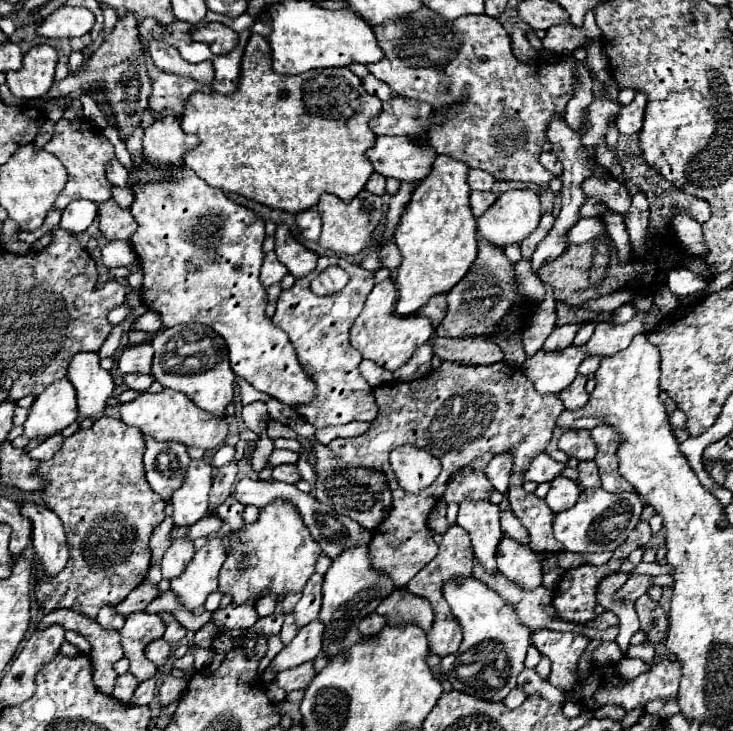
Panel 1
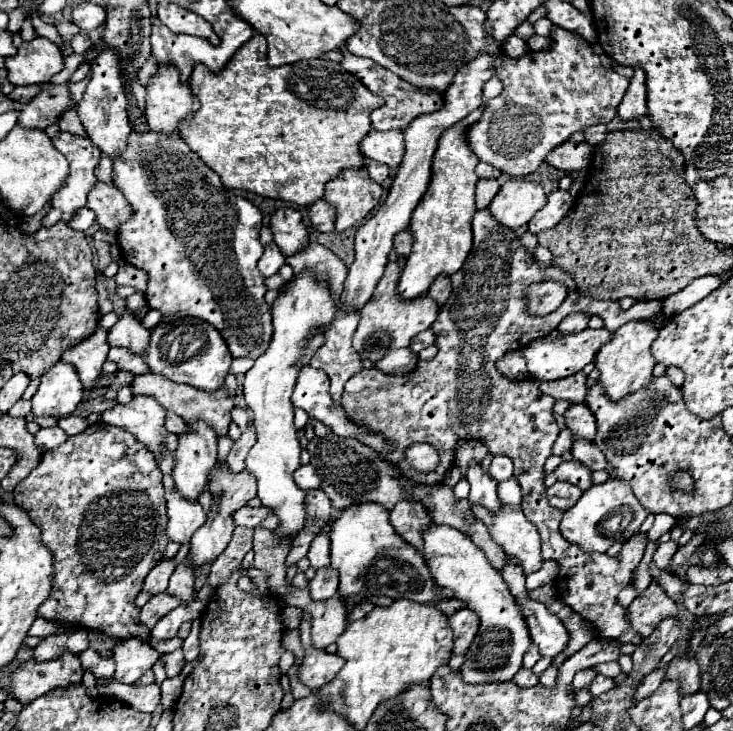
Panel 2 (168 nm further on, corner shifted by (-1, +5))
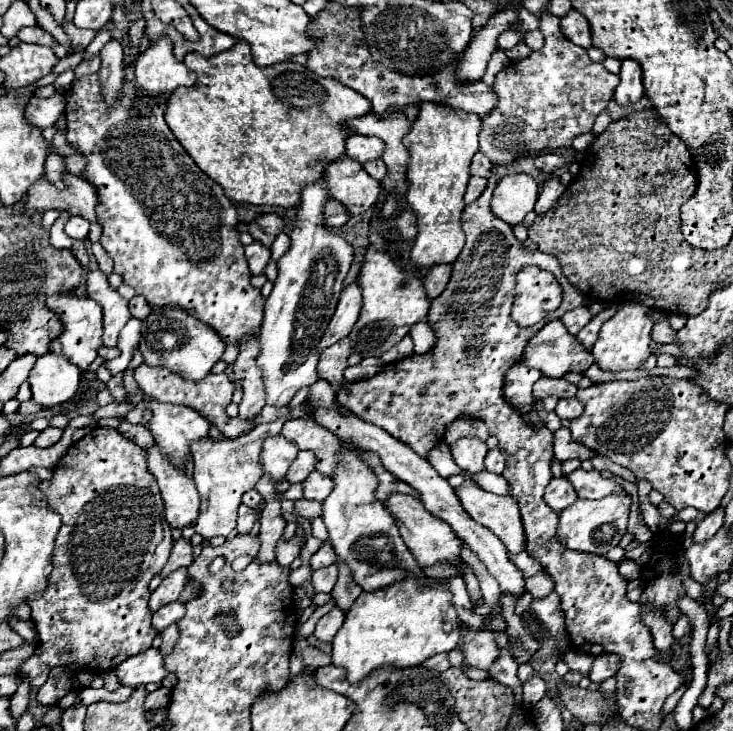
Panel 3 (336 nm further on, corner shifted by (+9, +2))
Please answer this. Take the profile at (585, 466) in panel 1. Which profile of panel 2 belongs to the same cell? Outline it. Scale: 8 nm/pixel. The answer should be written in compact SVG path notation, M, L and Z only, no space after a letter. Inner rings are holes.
M574 438L574 446L572 446L572 456L590 466L592 470L604 470L608 466L606 458L602 456L602 451L596 448L596 444L592 440L582 440L582 438Z

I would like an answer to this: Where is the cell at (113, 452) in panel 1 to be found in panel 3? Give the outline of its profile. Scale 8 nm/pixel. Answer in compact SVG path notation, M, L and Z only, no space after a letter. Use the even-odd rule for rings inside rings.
M94 427L92 431L88 431L88 435L84 435L78 443L74 443L66 455L58 461L58 465L52 469L52 479L50 481L40 481L40 491L44 493L48 507L52 511L56 511L62 517L62 527L58 531L56 537L56 547L54 547L54 555L52 555L52 563L54 569L48 577L48 591L40 597L40 599L32 599L30 609L32 609L32 621L38 633L38 647L34 651L34 655L20 667L20 673L30 677L30 685L32 687L40 687L44 683L44 679L48 677L48 671L52 667L58 665L68 665L68 667L90 667L96 675L100 675L100 669L112 669L114 665L118 665L120 661L124 661L124 657L142 653L144 649L148 649L152 645L152 639L156 637L156 631L152 631L152 613L148 611L148 599L150 599L150 591L148 591L148 583L154 575L160 573L160 569L164 567L164 563L168 561L170 555L170 547L172 547L172 529L164 517L164 505L160 499L160 491L156 485L154 475L148 469L148 457L146 451L142 447L138 447L136 443L128 441L118 429L104 429L104 427Z

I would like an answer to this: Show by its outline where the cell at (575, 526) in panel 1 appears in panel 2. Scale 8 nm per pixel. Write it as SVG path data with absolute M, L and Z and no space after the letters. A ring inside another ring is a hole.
M610 478L600 486L588 488L576 502L576 506L564 512L560 532L568 542L578 544L586 552L606 552L612 544L626 542L646 518L648 512L646 508L642 508L634 492L630 492L630 486L624 480Z

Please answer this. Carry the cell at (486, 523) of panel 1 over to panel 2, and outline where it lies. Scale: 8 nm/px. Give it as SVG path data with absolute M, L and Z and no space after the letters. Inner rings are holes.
M470 462L468 470L466 470L466 478L470 482L470 502L478 502L482 506L486 506L488 510L496 512L500 508L500 500L496 494L496 480L488 476L488 472L482 470L482 466L478 462Z

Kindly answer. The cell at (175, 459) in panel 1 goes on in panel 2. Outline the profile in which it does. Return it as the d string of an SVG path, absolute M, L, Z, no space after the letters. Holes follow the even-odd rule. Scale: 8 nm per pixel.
M134 396L128 404L124 406L114 406L114 408L108 408L104 414L102 414L102 420L106 424L112 424L112 426L118 426L118 428L124 428L126 432L134 434L142 444L148 446L148 450L154 454L162 474L172 474L172 466L174 466L174 450L176 450L176 444L178 444L178 436L176 434L170 434L166 428L164 428L164 408L150 396Z

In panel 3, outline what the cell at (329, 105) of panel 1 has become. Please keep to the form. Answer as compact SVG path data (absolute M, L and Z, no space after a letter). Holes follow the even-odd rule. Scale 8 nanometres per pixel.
M238 41L232 49L208 59L188 53L186 67L194 71L198 79L192 87L176 89L170 95L166 123L194 163L222 185L224 195L232 201L296 207L302 199L302 189L316 183L328 163L344 157L348 137L344 123L372 109L364 95L330 77L318 77L304 65L288 61L274 67L258 67L246 41Z

